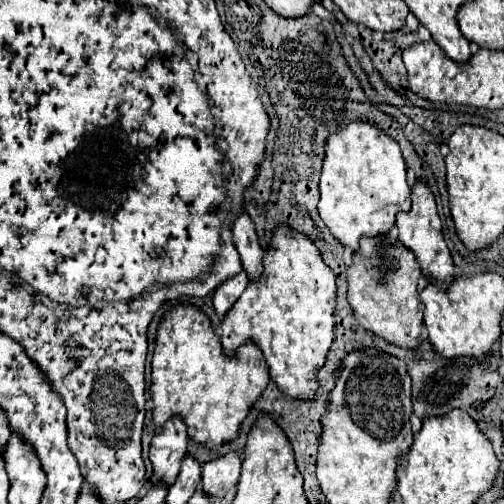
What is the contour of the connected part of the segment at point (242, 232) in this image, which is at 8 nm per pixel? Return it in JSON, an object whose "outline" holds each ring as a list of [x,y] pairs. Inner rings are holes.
{"outline":[[[242,212],[232,224],[232,242],[242,258],[242,266],[248,278],[258,278],[262,274],[264,248],[258,244],[258,236],[248,212]]]}

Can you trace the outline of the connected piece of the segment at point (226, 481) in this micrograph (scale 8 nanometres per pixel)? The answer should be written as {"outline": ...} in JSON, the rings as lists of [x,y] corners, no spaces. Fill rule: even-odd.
{"outline":[[[228,450],[226,454],[218,456],[216,460],[210,460],[204,464],[202,472],[202,488],[206,494],[212,496],[226,496],[232,486],[238,484],[240,476],[240,456],[236,450]]]}

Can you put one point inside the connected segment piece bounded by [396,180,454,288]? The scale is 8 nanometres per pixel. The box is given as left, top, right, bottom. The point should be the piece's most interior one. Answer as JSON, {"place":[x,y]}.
{"place":[420,228]}

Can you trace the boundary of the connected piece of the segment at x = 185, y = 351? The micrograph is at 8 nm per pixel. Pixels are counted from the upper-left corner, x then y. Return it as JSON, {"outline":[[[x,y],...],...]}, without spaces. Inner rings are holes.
{"outline":[[[176,304],[172,306],[160,320],[156,330],[156,348],[152,358],[152,400],[154,400],[154,424],[162,426],[172,416],[182,416],[188,426],[188,436],[206,448],[218,448],[224,442],[236,438],[236,432],[246,418],[250,406],[262,394],[270,380],[264,356],[260,346],[250,340],[244,342],[242,348],[236,348],[232,356],[228,356],[222,348],[220,336],[212,330],[210,318],[202,308],[194,304]]]}

